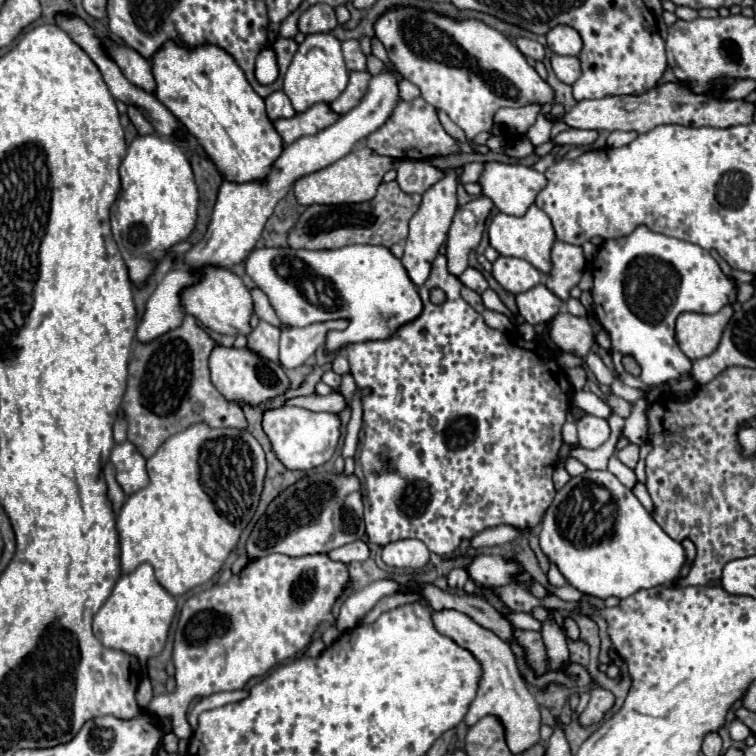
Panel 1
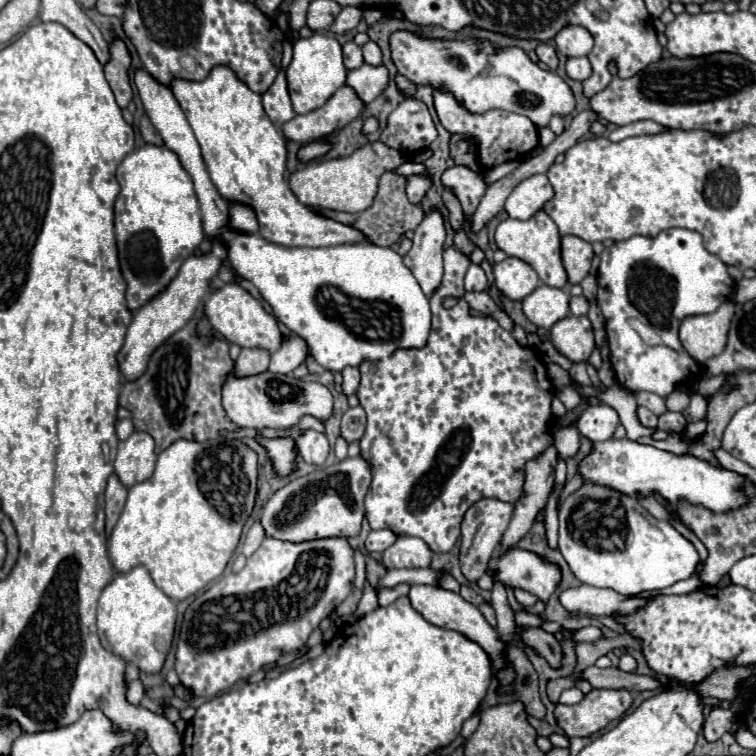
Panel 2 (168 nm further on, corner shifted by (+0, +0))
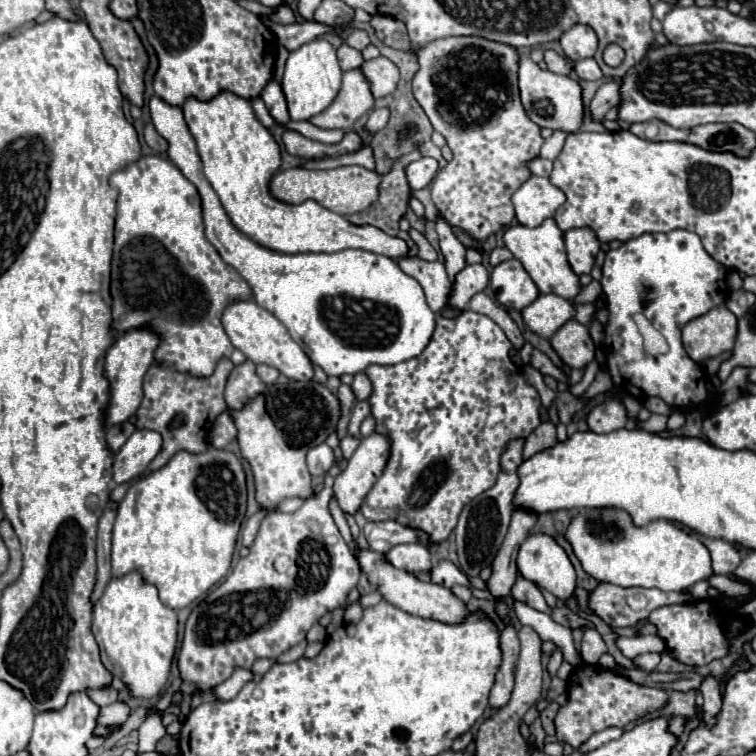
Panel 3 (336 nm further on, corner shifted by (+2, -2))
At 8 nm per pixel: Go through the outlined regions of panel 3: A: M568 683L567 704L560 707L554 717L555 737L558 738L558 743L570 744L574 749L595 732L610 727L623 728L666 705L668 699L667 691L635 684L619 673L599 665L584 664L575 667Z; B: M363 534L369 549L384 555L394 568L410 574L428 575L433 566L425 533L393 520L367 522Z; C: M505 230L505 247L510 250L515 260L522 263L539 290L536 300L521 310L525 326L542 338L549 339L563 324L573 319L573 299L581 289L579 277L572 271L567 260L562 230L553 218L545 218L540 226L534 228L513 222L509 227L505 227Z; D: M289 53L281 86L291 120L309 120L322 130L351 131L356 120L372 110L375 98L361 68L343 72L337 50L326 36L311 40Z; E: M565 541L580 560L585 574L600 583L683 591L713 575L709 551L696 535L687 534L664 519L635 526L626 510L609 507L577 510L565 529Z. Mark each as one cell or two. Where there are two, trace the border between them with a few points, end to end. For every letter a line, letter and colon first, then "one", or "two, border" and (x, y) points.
A: one
B: two, border (427, 545), (420, 542), (397, 543), (383, 554)
C: two, border (539, 293), (556, 293), (572, 301)
D: two, border (343, 72), (337, 94), (326, 107), (308, 119)
E: one

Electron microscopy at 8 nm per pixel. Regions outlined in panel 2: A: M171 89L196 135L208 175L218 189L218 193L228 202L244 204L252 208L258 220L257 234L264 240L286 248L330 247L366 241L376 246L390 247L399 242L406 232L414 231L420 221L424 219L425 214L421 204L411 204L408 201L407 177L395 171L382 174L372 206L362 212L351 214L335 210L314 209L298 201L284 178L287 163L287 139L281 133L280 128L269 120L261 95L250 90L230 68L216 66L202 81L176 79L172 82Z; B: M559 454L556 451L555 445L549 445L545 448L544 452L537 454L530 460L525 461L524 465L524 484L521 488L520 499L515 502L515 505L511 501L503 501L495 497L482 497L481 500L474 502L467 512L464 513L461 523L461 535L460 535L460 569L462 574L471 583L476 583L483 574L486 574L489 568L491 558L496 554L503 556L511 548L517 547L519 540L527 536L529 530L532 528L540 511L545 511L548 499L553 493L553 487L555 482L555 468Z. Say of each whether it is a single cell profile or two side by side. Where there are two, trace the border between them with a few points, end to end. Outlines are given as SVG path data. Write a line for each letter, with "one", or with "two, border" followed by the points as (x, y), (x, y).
A: two, border (316, 210), (337, 221), (353, 225), (367, 240)
B: two, border (514, 505), (507, 528), (501, 535), (497, 549), (498, 553)

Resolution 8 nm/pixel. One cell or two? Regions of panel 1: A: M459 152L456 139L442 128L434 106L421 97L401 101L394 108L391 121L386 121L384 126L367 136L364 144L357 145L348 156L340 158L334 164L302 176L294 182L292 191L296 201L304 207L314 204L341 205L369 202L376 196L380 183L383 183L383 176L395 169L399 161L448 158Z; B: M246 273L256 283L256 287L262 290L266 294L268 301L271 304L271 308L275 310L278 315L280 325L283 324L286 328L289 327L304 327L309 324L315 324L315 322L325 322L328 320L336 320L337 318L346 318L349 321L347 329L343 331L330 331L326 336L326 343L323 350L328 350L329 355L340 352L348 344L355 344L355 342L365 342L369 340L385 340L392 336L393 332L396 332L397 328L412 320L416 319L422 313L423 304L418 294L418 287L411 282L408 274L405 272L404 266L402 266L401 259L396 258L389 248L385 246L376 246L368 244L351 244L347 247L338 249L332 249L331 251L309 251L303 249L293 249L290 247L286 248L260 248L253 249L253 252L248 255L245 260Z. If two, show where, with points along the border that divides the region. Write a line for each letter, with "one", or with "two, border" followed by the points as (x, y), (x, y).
A: two, border (363, 144), (377, 154), (392, 157), (397, 162)
B: one

